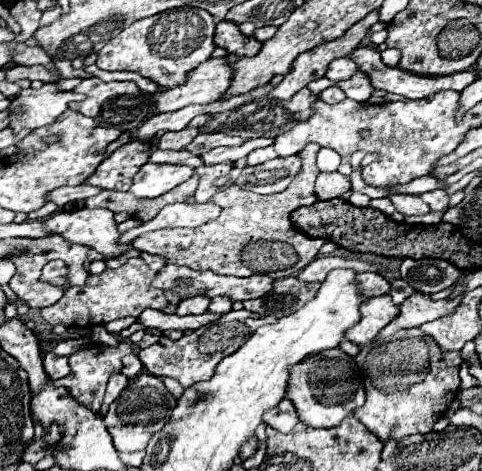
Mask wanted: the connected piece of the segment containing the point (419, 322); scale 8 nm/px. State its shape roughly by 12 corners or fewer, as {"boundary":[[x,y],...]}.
{"boundary":[[413,292],[379,338],[453,314],[463,296],[431,300]]}

